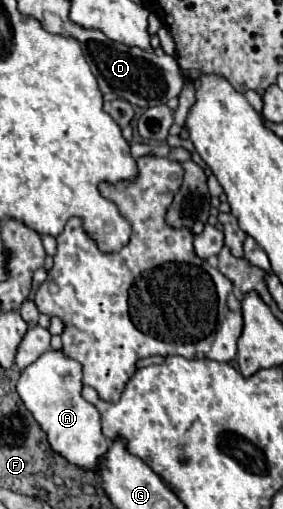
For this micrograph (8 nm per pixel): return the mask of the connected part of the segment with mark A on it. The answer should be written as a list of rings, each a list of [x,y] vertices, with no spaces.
[[[46,350],[36,362],[26,366],[16,384],[20,398],[32,416],[40,422],[48,434],[50,446],[62,454],[68,462],[96,470],[100,456],[108,450],[110,440],[100,430],[100,414],[96,408],[82,398],[82,366],[70,358],[64,350]]]

